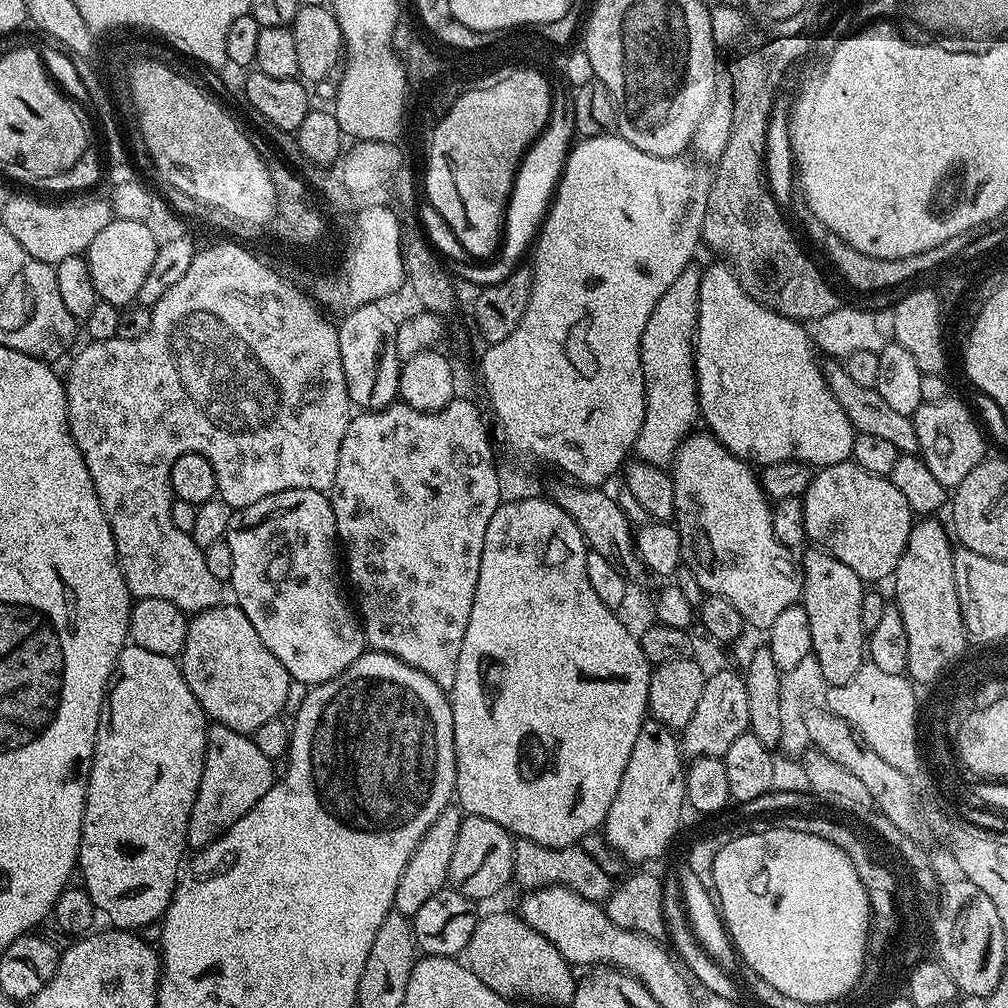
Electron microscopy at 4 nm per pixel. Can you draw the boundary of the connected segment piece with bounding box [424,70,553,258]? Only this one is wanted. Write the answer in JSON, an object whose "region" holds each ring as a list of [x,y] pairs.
{"region":[[[533,70],[522,76],[515,75],[507,79],[507,83],[487,88],[484,92],[468,95],[468,100],[462,100],[460,108],[452,108],[452,116],[444,119],[444,124],[436,132],[436,139],[427,141],[428,169],[424,172],[424,196],[438,214],[442,214],[472,258],[495,257],[501,247],[504,217],[508,215],[508,200],[512,197],[520,162],[552,115],[553,85],[548,84],[548,80],[547,75]]]}

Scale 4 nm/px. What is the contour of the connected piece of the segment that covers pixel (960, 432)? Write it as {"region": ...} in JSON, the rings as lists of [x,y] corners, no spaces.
{"region":[[[947,398],[938,402],[922,403],[911,415],[914,430],[918,430],[920,459],[926,462],[926,466],[930,466],[934,478],[938,478],[938,482],[942,482],[942,486],[949,490],[956,489],[962,478],[966,478],[966,474],[970,474],[970,470],[974,470],[978,462],[986,459],[985,433],[973,409],[969,405],[968,408],[960,400]]]}

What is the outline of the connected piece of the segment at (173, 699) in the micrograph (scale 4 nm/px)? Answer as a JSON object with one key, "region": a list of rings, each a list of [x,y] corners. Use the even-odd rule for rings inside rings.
{"region":[[[127,643],[118,654],[116,669],[112,672],[112,678],[108,681],[108,695],[104,697],[104,708],[100,711],[100,721],[96,731],[96,745],[92,755],[92,769],[88,775],[88,793],[84,803],[84,825],[82,826],[82,838],[80,839],[80,855],[78,867],[85,874],[85,889],[88,897],[101,913],[104,912],[113,920],[115,927],[120,930],[139,930],[145,924],[154,923],[163,917],[172,903],[172,894],[176,891],[178,877],[182,872],[180,859],[186,853],[188,842],[188,823],[190,822],[190,810],[196,801],[198,786],[202,782],[202,770],[206,758],[206,746],[208,745],[208,730],[210,721],[204,714],[203,706],[194,698],[190,686],[186,682],[180,665],[171,656],[154,654],[150,650],[142,650],[134,643]]]}

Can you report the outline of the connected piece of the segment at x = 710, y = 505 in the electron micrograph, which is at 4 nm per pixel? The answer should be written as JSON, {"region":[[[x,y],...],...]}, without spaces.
{"region":[[[701,430],[684,437],[674,449],[670,475],[674,482],[674,525],[680,532],[683,563],[692,571],[701,593],[726,598],[738,614],[742,614],[749,629],[767,630],[790,605],[802,596],[802,572],[792,561],[793,553],[778,538],[774,538],[772,504],[760,484],[757,469],[747,460],[738,458],[722,446],[716,437]]]}

